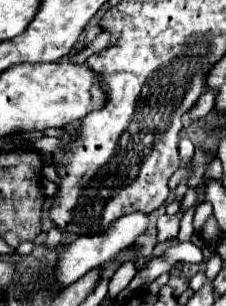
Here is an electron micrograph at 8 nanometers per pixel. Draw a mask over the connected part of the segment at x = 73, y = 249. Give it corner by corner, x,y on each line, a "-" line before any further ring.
128,213
126,217
120,217
118,221
114,221
110,227
106,227
102,233
96,235
86,235
86,237
78,237
76,241
72,241
60,255
58,265
54,267
54,271
58,273
58,279
64,287
68,287
70,283
78,281
84,273
88,273
90,269
112,261
124,247
132,245
136,241
138,235
142,235
148,227
148,213

